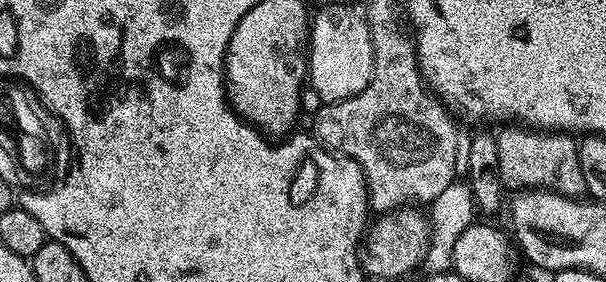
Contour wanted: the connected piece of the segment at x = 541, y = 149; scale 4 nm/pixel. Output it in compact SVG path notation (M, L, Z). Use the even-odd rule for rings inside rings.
M507 126L496 135L499 181L507 190L550 190L560 196L579 198L587 192L581 174L579 146L574 135L530 126Z

